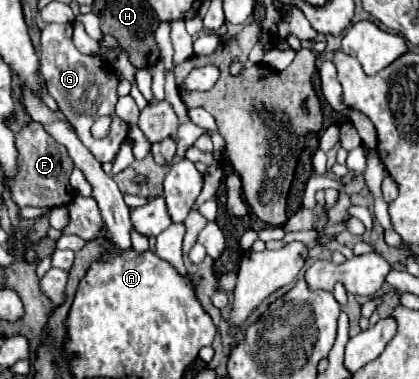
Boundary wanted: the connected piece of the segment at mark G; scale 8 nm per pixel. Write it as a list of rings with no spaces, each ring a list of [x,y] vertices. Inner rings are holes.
[[[48,24],[42,30],[42,38],[40,38],[40,70],[48,84],[48,94],[58,102],[64,116],[72,122],[80,142],[94,154],[98,162],[114,160],[114,156],[120,150],[122,140],[128,134],[128,126],[126,122],[114,116],[114,106],[118,100],[116,96],[118,76],[112,70],[112,66],[98,56],[82,54],[74,46],[72,24]],[[98,116],[114,116],[110,124],[110,134],[106,134],[100,140],[90,134],[90,128]]]

